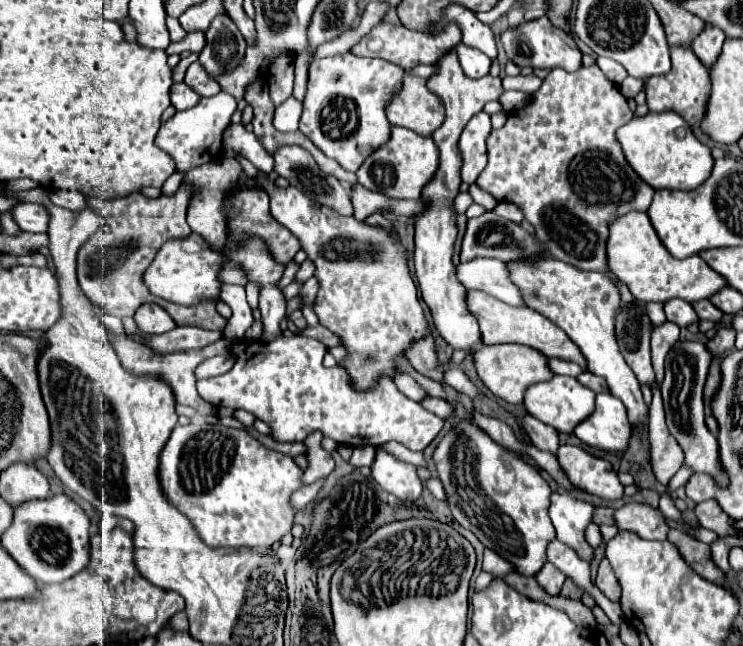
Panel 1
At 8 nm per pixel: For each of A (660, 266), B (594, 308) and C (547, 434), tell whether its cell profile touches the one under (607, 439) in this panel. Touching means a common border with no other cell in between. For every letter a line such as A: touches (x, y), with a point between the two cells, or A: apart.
A: apart
B: touches (625, 409)
C: apart

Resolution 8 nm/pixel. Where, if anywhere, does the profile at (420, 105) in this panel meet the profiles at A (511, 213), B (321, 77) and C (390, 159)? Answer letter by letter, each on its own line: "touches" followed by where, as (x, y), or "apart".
A: apart
B: touches (390, 98)
C: touches (411, 130)

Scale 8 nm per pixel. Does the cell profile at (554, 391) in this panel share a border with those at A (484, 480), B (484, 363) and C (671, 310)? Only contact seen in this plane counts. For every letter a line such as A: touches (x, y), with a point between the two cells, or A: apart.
A: apart
B: touches (534, 383)
C: apart

